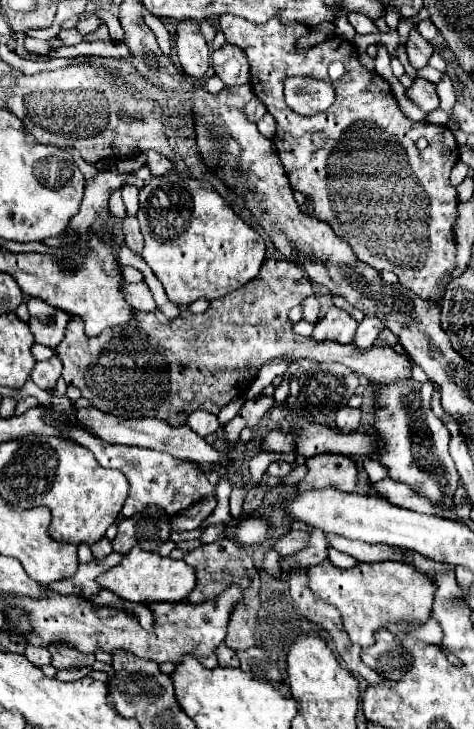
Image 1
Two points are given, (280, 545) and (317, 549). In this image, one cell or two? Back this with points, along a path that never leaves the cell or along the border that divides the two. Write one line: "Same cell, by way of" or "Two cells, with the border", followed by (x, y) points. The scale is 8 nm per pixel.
Two cells, with the border (282, 556), (286, 557), (289, 555), (294, 555), (295, 553), (302, 551), (302, 549), (305, 549), (305, 547), (307, 547), (308, 544), (307, 532)

